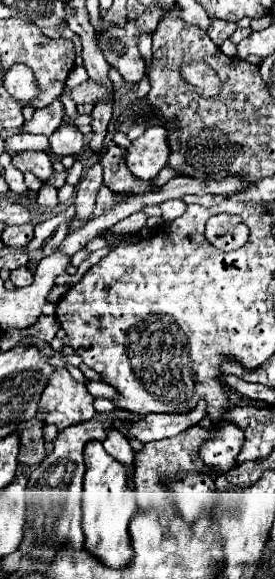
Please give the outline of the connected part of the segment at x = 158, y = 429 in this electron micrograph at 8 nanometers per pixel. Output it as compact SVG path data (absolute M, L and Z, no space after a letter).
M199 401L195 411L185 415L145 415L137 423L129 425L129 437L139 439L141 443L151 443L167 437L175 437L181 431L197 425L205 415L205 401Z

